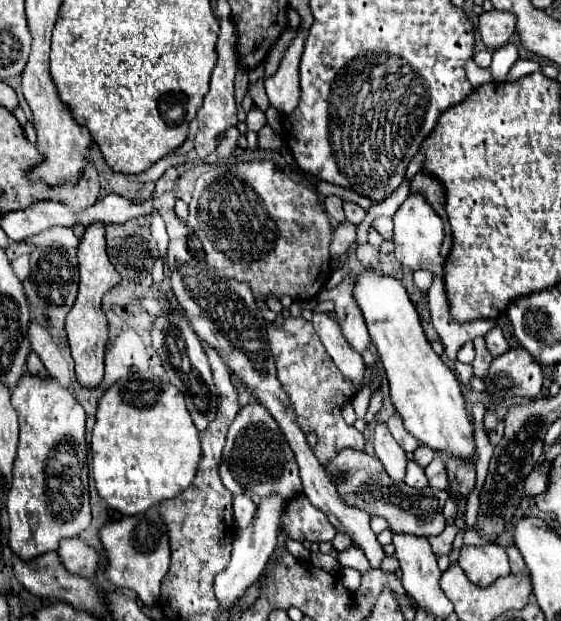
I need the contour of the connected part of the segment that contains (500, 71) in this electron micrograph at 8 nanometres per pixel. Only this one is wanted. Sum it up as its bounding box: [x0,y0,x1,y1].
[490,44,518,82]

